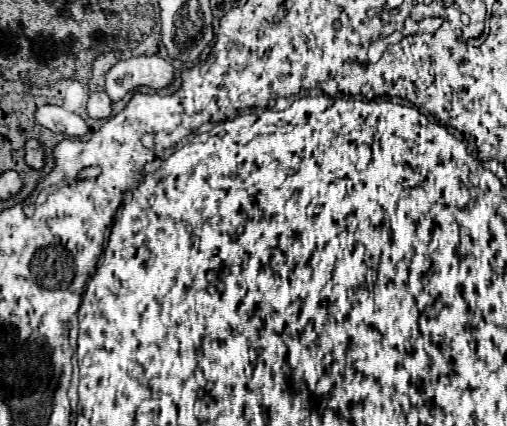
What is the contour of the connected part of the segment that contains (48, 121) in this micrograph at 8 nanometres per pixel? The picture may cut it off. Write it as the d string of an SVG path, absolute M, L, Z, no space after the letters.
M57 105L39 107L35 111L35 121L41 127L51 129L53 133L63 133L67 137L83 137L89 131L85 121L79 115L69 113L63 107L57 107Z

